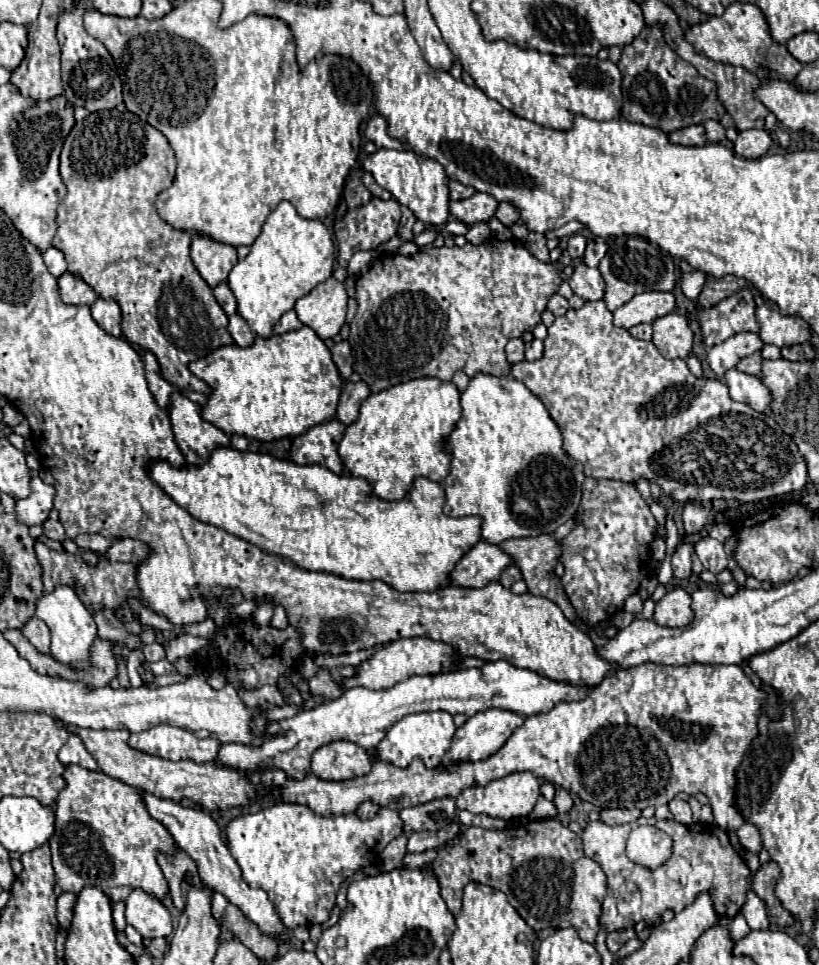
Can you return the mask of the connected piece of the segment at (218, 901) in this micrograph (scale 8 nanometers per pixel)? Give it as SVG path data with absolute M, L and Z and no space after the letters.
M214 892L213 900L211 903L211 910L212 910L213 917L219 923L221 922L221 916L223 915L223 912L225 911L227 904L229 904L229 901L227 900L227 898L225 898L225 896L217 892Z

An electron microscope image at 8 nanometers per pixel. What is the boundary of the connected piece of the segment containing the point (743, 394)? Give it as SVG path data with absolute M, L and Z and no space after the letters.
M733 368L733 370L727 370L725 384L733 400L745 402L757 412L765 412L773 400L771 392L761 384L759 376L749 376Z

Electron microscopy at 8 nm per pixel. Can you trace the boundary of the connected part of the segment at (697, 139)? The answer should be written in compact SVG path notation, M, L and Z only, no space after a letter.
M695 124L695 126L687 126L683 130L675 130L669 134L669 142L681 144L681 146L703 146L703 144L707 144L705 128L701 124Z

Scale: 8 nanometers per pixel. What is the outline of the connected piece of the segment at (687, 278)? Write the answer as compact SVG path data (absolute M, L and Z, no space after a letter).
M693 270L681 276L681 290L689 300L695 300L699 296L703 284L705 284L705 274L699 270Z

